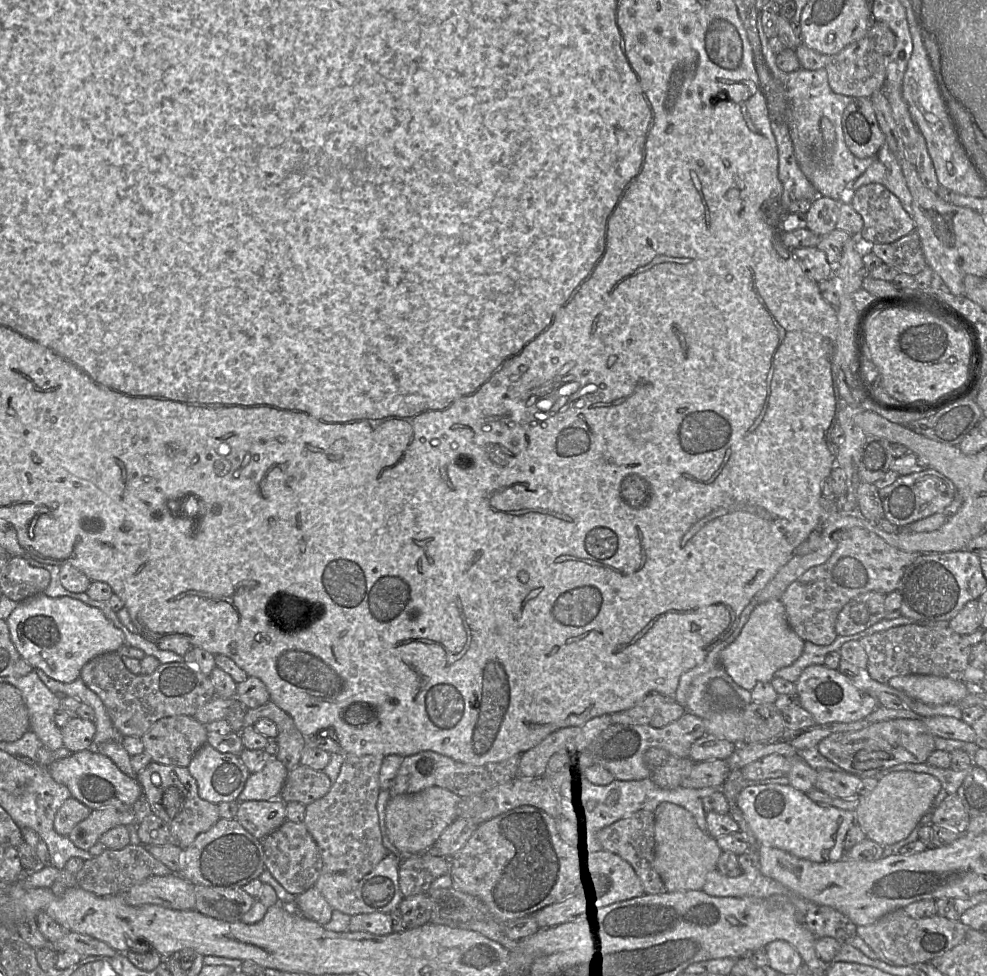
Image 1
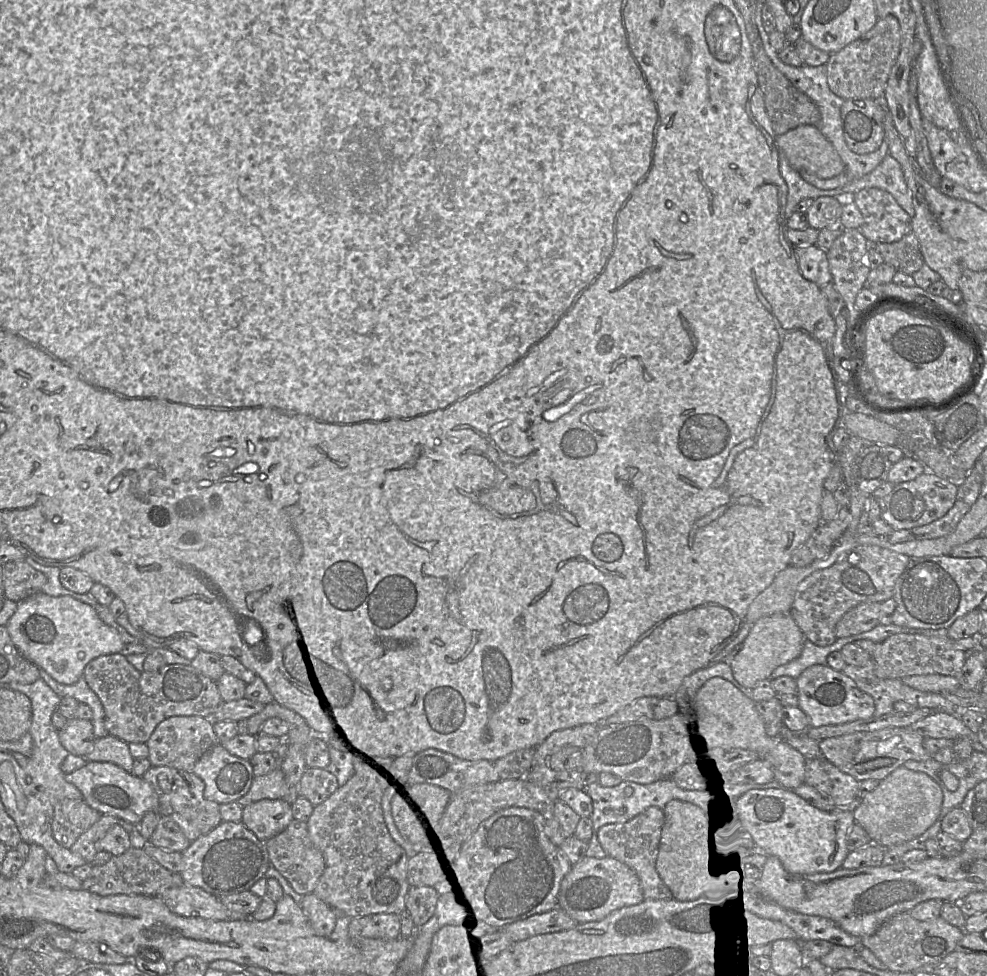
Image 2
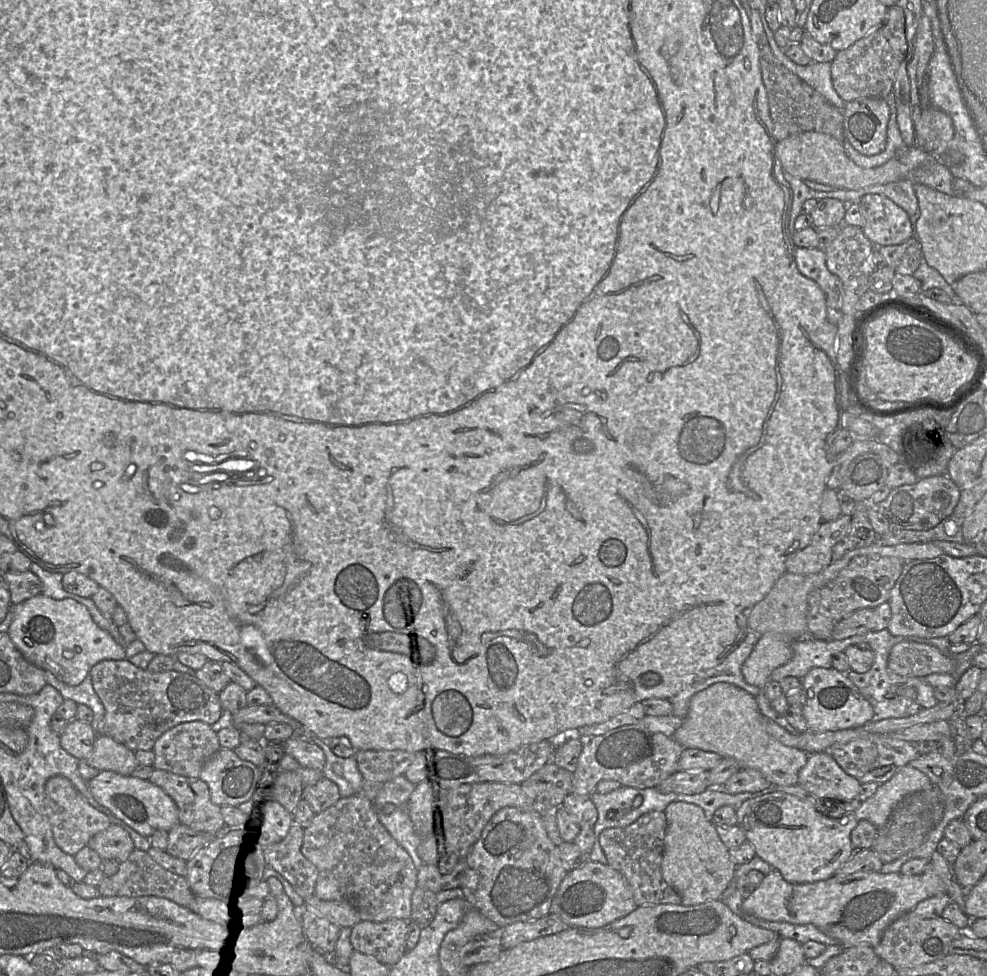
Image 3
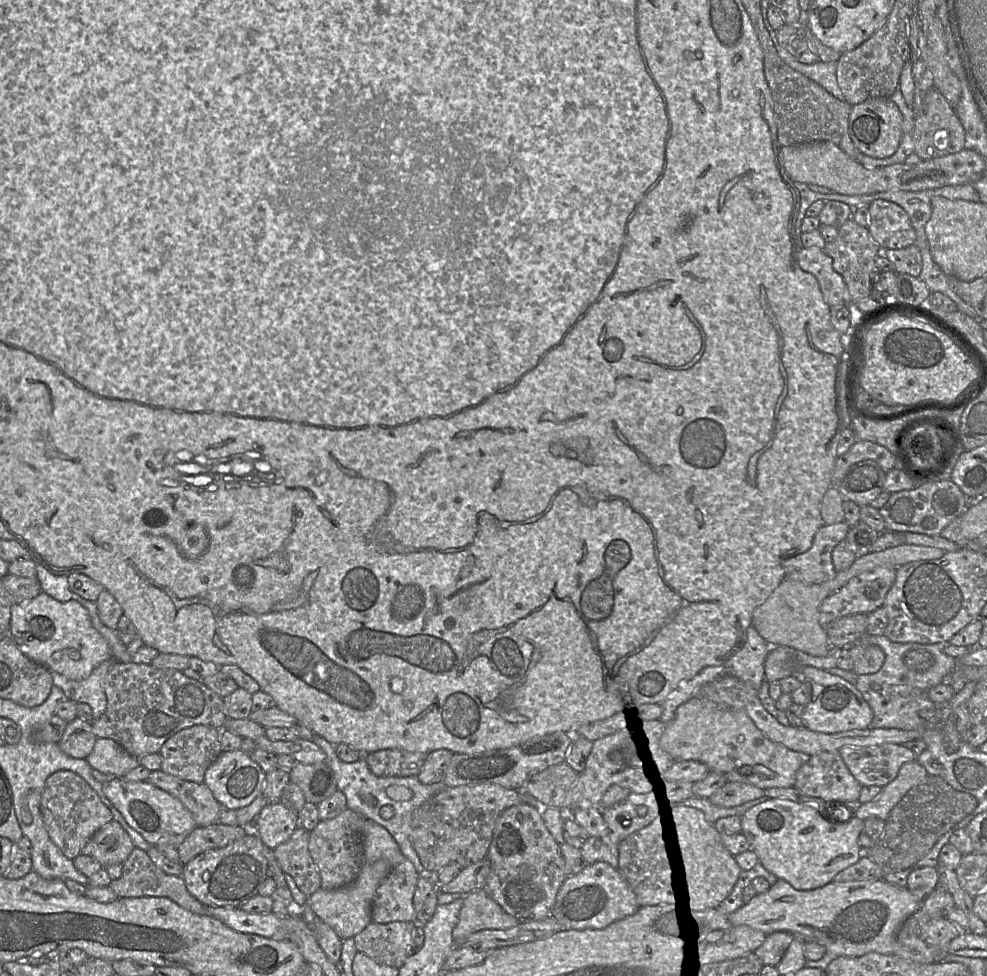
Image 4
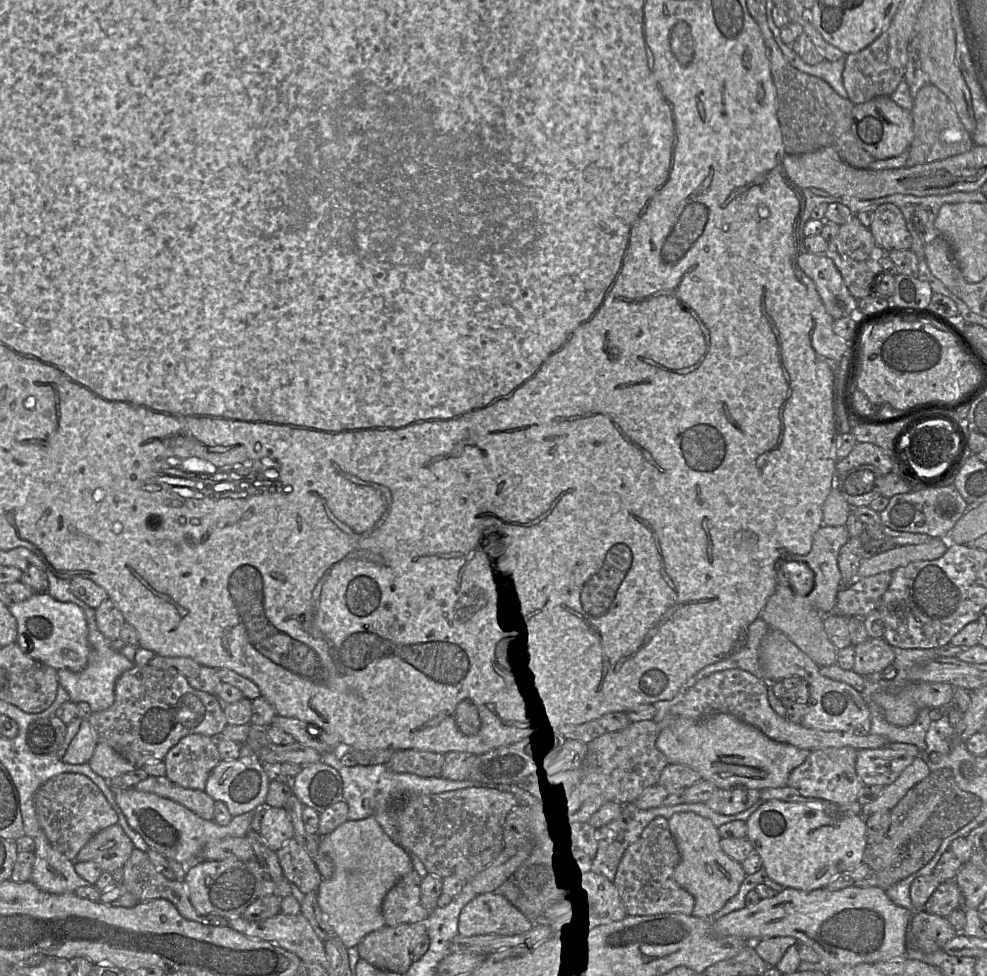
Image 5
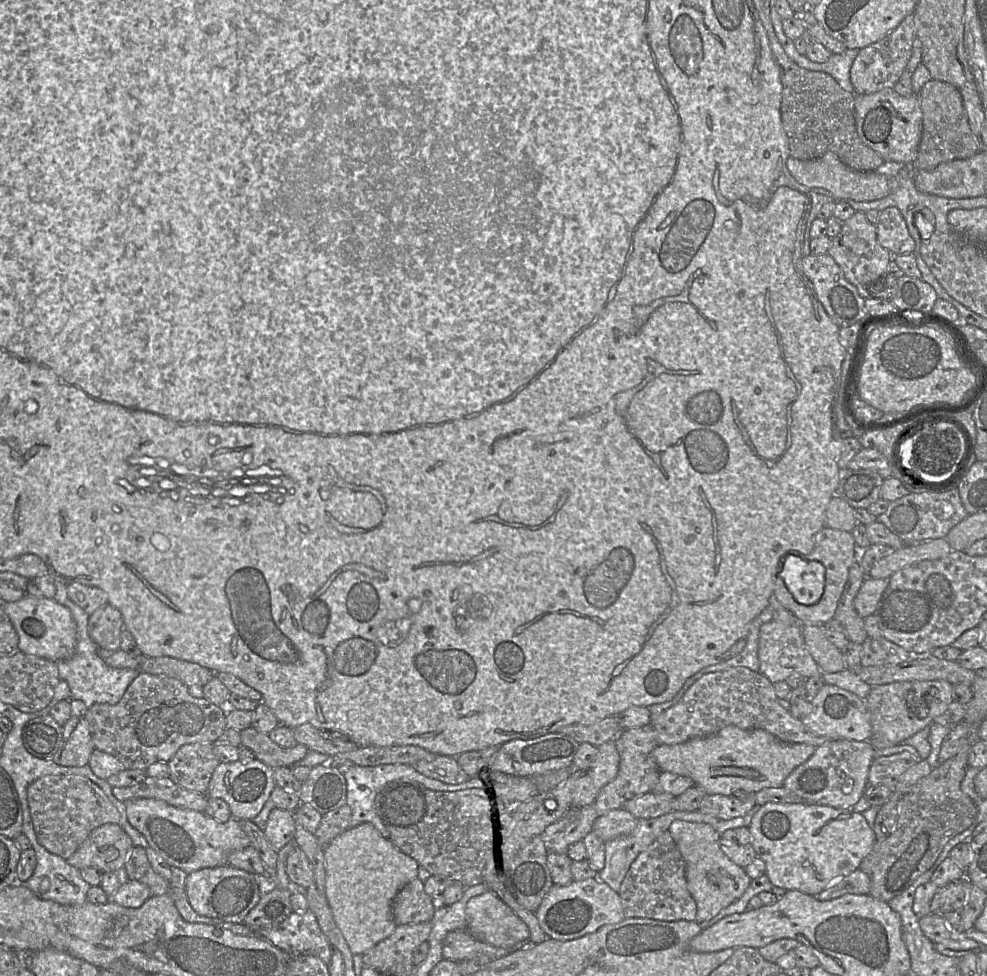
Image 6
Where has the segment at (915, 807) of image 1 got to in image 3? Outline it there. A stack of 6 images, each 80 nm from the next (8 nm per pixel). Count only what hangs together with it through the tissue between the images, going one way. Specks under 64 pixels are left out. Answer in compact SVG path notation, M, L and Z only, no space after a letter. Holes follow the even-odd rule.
M908 764L901 767L889 781L880 784L877 792L862 803L855 816L859 821L869 821L882 829L906 796L932 787L926 774Z

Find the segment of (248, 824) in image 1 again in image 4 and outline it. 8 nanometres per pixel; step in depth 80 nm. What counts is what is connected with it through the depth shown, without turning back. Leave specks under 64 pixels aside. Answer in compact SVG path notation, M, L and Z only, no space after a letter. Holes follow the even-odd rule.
M278 801L265 806L254 823L255 833L273 850L292 836L299 826L299 816Z

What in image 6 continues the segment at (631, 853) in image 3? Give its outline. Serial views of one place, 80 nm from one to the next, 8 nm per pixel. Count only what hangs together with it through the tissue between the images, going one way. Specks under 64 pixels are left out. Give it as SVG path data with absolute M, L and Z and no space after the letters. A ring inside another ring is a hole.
M670 831L660 834L632 864L619 889L626 918L696 921L697 905L687 887L686 863Z

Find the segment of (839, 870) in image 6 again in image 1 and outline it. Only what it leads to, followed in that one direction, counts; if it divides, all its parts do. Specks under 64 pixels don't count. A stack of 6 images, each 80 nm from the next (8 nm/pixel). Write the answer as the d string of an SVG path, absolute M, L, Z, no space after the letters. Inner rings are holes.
M759 784L743 788L737 798L757 842L816 863L837 862L844 855L844 839L855 823L852 811L821 806L789 784Z

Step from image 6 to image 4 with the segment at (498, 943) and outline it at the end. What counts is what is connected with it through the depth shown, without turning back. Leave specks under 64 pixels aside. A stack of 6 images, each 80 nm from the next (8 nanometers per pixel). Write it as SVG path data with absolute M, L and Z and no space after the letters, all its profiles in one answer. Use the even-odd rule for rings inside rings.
M483 890L473 891L462 898L458 923L452 932L454 947L473 933L506 930L518 924L513 917L504 914Z

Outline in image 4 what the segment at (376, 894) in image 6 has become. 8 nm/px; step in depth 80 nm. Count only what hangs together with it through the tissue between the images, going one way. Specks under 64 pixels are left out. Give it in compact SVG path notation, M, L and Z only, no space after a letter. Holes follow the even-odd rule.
M366 820L362 832L363 864L357 878L334 890L320 889L308 898L308 904L318 918L328 924L342 939L355 937L372 922L372 904L376 890L384 878L405 858L390 833L373 820Z

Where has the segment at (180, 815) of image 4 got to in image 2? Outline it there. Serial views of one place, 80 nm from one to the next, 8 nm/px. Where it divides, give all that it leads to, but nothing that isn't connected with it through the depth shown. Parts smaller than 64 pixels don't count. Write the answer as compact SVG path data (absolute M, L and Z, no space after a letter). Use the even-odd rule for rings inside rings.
M88 761L85 766L65 777L80 790L90 807L118 820L138 825L147 812L157 811L159 806L158 795L149 782L110 762Z

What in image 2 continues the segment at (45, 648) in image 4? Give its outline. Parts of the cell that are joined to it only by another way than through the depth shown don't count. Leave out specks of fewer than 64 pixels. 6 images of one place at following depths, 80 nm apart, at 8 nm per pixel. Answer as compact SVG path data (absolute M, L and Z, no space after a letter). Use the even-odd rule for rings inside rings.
M42 591L18 602L17 610L6 625L10 637L21 654L39 669L44 669L57 682L73 685L83 677L87 664L99 656L121 653L126 645L121 635L105 624L97 611L71 596L51 596Z

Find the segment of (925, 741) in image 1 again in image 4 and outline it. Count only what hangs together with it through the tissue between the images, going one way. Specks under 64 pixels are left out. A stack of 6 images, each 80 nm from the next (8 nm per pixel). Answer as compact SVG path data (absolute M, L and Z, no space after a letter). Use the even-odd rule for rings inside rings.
M903 744L852 747L839 750L851 774L862 786L885 787L898 775L902 765L917 756Z

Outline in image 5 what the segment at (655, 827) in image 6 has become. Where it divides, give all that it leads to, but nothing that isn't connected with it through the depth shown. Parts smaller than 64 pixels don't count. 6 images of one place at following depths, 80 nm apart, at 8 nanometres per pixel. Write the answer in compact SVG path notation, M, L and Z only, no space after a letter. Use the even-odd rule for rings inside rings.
M759 800L755 805L751 806L747 810L734 814L734 815L722 815L711 808L709 808L706 803L681 803L673 806L664 806L664 807L656 807L650 809L639 809L634 803L626 803L623 807L623 815L621 813L621 817L617 819L613 819L604 826L600 827L600 833L603 833L604 840L599 840L599 857L597 860L598 870L602 874L604 874L609 880L614 881L617 867L623 857L625 850L632 843L636 842L644 829L648 826L648 824L658 816L662 816L669 819L675 814L679 812L694 812L702 817L706 817L710 819L716 827L720 827L726 823L742 820L747 822L750 816L757 811L763 804L767 801Z

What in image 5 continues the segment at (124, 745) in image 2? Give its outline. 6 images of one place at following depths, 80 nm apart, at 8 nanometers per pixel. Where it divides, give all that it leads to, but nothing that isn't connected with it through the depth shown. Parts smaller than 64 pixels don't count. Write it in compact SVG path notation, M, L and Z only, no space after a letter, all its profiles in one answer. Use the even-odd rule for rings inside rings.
M103 742L97 744L89 764L98 775L106 780L136 770L131 762Z

